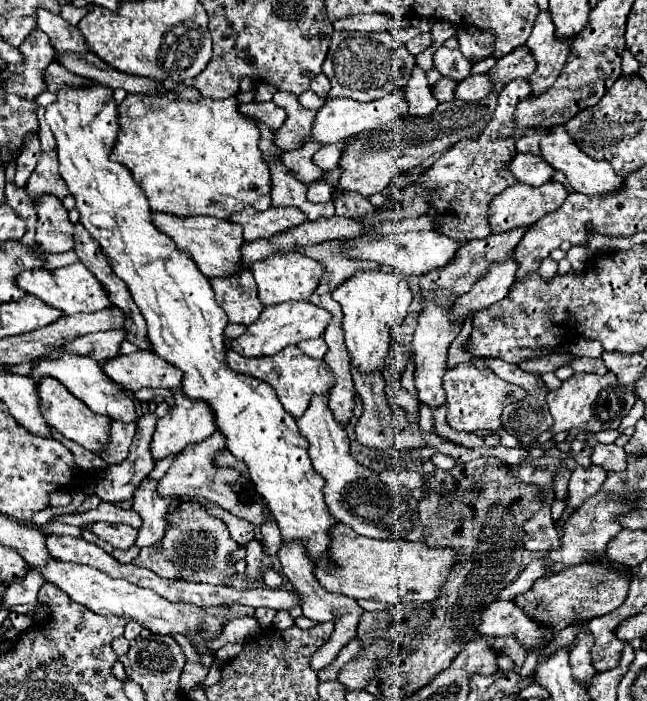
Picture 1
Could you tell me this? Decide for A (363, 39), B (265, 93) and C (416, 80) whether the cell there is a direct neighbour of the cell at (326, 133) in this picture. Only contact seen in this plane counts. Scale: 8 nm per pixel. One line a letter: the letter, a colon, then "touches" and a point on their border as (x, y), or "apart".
A: touches (366, 101)
B: apart
C: touches (406, 100)

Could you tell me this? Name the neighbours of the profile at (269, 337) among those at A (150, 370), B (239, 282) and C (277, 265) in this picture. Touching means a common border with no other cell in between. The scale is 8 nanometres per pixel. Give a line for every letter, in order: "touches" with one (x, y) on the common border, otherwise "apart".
A: apart
B: touches (257, 318)
C: touches (286, 301)

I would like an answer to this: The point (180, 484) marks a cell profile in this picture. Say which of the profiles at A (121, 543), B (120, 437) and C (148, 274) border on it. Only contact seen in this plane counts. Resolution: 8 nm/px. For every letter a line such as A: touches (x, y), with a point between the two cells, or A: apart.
A: apart
B: apart
C: touches (223, 437)

